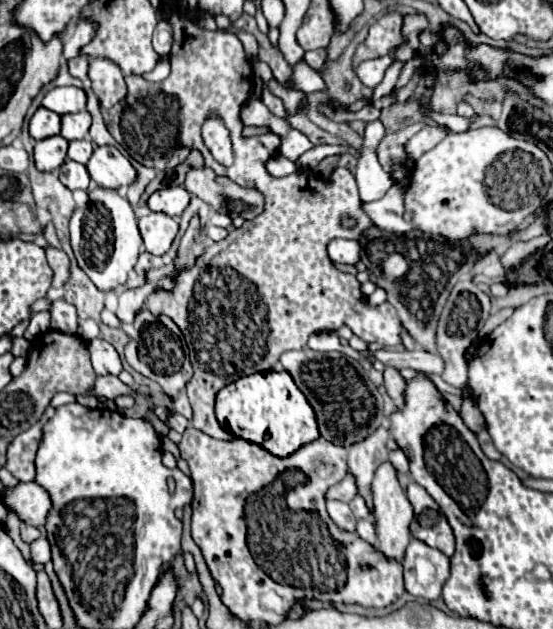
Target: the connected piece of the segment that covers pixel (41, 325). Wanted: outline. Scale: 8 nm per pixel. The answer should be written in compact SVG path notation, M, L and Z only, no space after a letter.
M47 311L35 313L35 315L31 317L31 323L29 323L27 331L24 333L25 339L33 341L37 335L41 335L41 333L49 331L49 329L51 329L51 327L49 327L49 321L51 321L51 317L49 317L49 313L47 313Z

